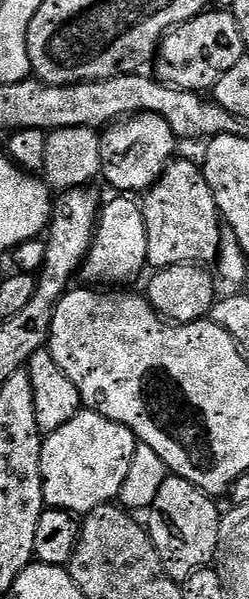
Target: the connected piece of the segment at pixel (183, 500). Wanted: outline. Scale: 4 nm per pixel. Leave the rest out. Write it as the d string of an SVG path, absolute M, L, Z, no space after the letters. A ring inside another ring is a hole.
M168 475L162 487L158 488L157 497L147 514L146 528L164 560L164 566L168 568L168 574L181 583L196 569L213 564L222 516L221 510L216 510L216 505L217 502L194 487L194 483L175 475Z

